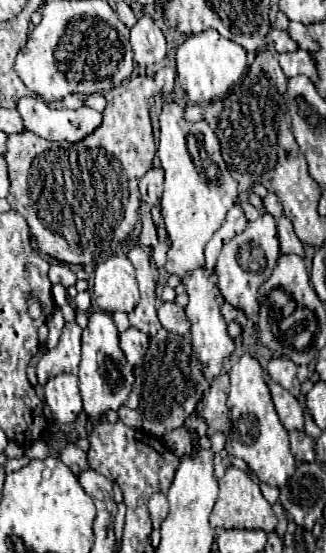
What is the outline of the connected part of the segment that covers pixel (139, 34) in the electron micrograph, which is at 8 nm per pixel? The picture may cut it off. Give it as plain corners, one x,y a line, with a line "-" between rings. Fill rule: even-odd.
141,16
137,24
130,29
129,41
135,52
135,72
153,76
154,72
149,72
151,70
148,69
148,64
161,62
167,54
167,40
163,30
153,22
153,18

